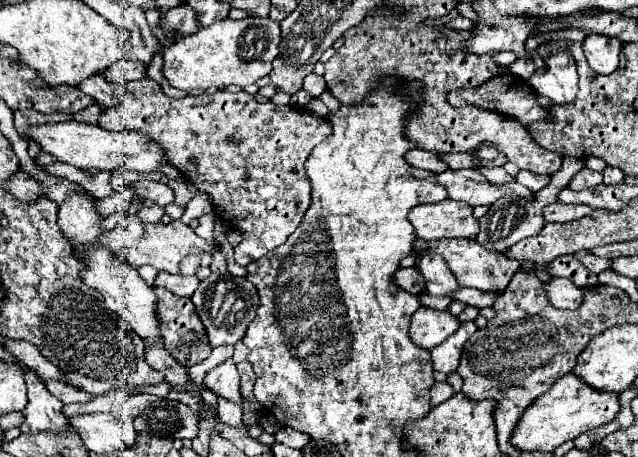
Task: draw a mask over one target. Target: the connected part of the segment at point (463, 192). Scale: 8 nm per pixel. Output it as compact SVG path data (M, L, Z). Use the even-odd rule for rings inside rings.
M446 170L438 176L438 180L438 184L446 186L450 198L464 200L470 206L492 206L498 198L504 196L534 198L534 194L520 186L516 180L506 184L492 184L476 170Z

